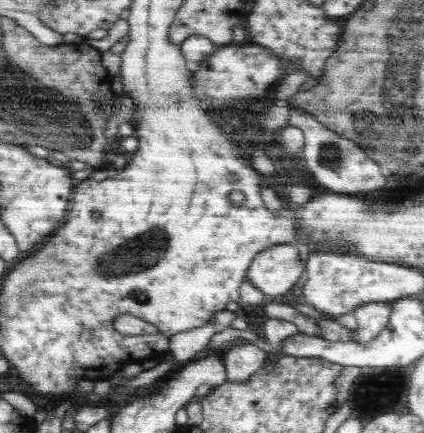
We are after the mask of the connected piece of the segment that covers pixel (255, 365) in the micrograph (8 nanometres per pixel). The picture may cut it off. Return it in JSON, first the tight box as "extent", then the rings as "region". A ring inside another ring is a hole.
{"extent":[221,342,268,382],"region":[[[252,342],[241,346],[230,345],[221,355],[230,382],[248,382],[250,376],[262,372],[268,359],[266,352]]]}

